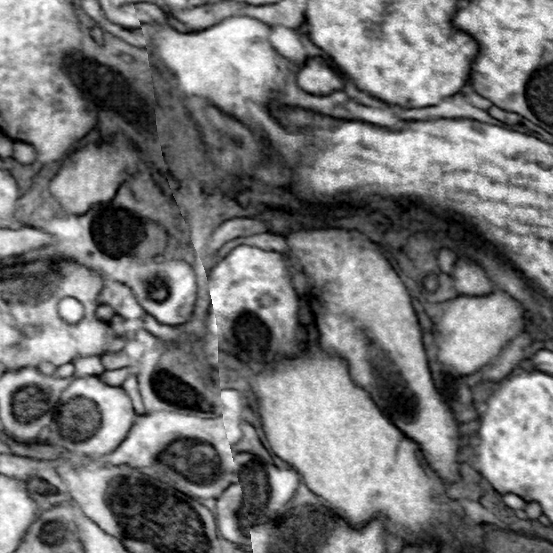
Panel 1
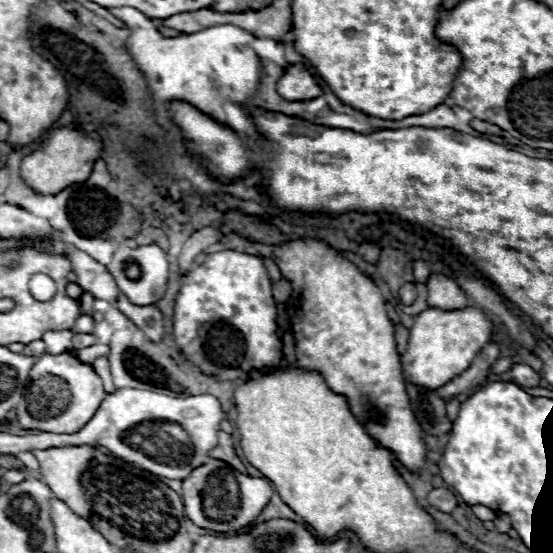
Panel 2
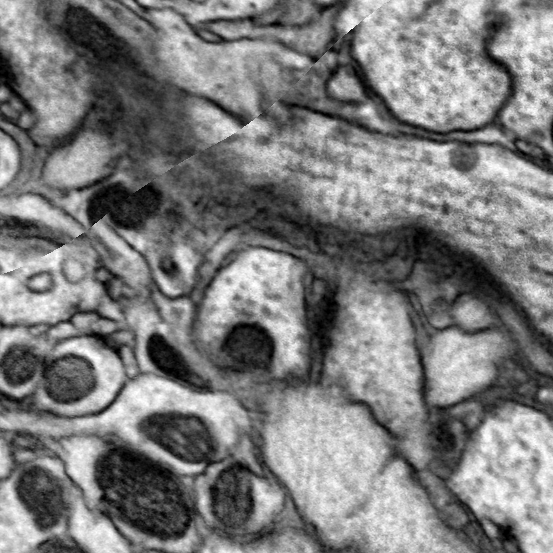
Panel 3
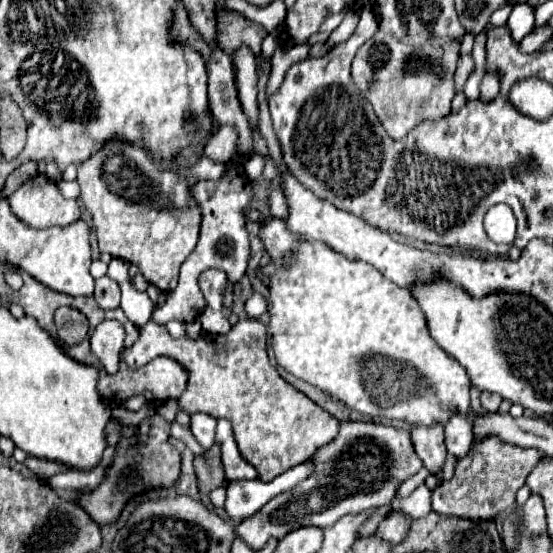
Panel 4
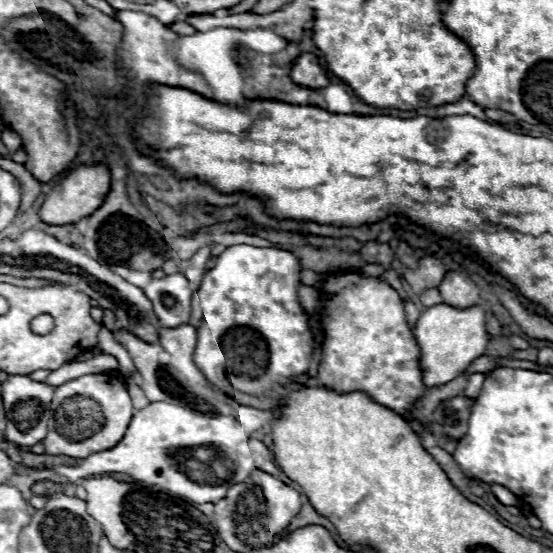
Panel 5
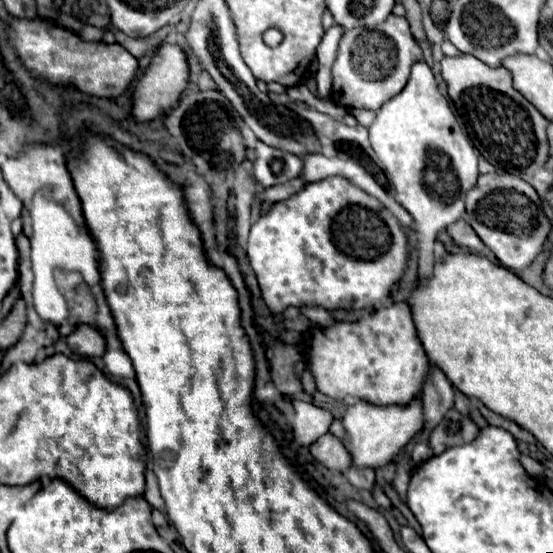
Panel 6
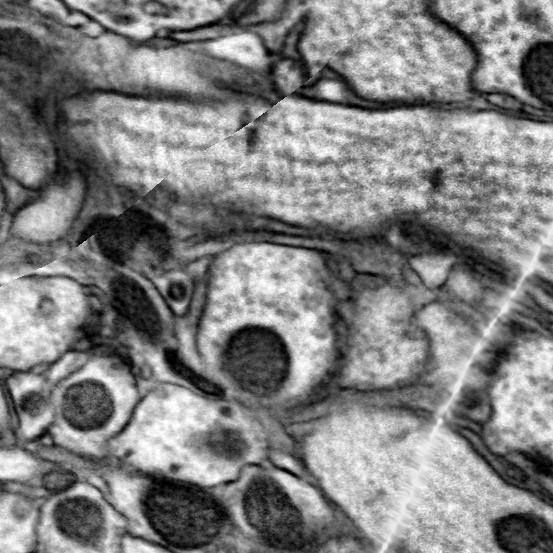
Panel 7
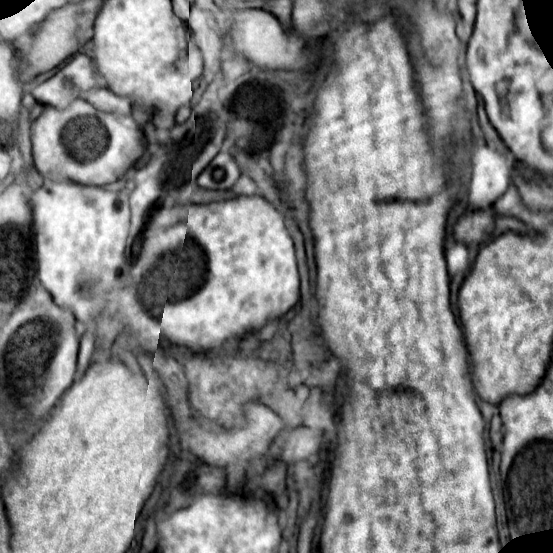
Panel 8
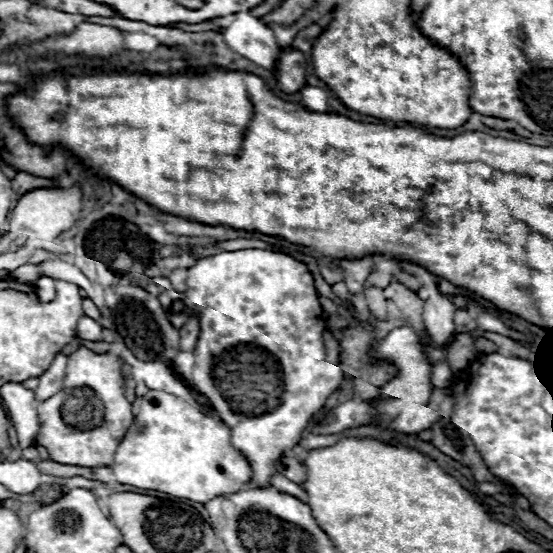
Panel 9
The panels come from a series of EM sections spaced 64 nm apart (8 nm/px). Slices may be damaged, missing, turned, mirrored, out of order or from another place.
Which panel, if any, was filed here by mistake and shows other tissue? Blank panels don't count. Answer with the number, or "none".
4

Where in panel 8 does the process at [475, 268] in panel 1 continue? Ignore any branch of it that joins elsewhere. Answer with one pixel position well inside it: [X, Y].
[302, 444]

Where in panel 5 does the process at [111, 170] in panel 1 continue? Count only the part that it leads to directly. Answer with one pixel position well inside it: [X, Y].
[79, 195]

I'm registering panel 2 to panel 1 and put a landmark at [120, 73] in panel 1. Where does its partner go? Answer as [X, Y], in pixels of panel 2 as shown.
[99, 51]

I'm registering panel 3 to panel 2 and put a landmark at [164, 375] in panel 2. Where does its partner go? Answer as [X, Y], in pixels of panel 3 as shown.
[188, 367]

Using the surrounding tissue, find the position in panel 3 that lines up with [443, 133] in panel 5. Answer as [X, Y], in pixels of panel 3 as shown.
[471, 159]

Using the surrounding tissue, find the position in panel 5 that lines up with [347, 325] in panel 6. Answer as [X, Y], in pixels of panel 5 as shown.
[331, 329]

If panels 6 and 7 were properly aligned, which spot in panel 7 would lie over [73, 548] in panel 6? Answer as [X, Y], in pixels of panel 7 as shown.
[508, 10]

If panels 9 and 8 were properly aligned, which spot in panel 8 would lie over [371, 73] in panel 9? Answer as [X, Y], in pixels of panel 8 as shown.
[500, 298]

